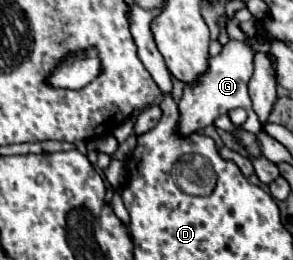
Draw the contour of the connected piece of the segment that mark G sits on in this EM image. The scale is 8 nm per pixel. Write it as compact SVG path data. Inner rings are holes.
M230 39L222 51L210 59L212 67L208 67L208 71L200 77L200 83L190 87L186 85L184 87L184 95L178 103L178 111L180 111L180 119L178 119L178 129L176 133L178 135L192 135L192 133L198 133L202 131L204 127L212 125L212 121L220 115L226 115L228 111L240 107L240 109L250 109L252 107L252 101L250 101L250 95L248 95L248 81L254 73L254 55L256 53L264 53L272 63L276 59L272 59L272 43L270 39Z

